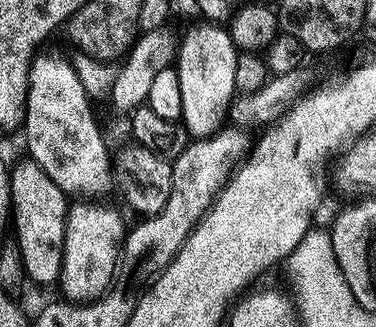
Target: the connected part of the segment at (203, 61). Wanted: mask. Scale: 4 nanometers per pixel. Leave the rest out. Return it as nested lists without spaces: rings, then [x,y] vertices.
[[[216,22],[192,24],[178,40],[174,67],[178,74],[178,86],[182,90],[182,114],[180,120],[189,137],[213,136],[219,132],[227,110],[237,95],[234,82],[234,66],[238,49],[227,27]]]

